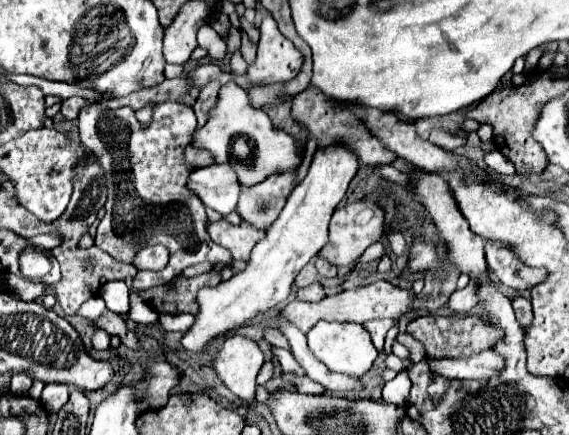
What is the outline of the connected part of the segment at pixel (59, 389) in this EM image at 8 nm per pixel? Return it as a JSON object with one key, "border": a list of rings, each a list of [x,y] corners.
{"border":[[[61,383],[46,384],[40,397],[40,401],[49,413],[57,413],[68,399],[68,386]]]}

